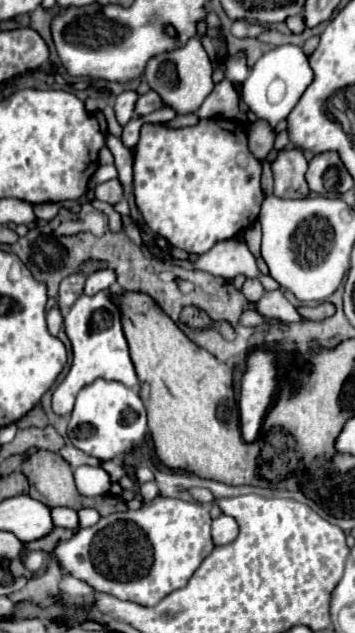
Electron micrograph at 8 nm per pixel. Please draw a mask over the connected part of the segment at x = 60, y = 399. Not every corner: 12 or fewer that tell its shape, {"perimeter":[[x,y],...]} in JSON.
{"perimeter":[[117,286],[81,294],[63,316],[73,364],[51,398],[69,416],[97,378],[139,386]]}

